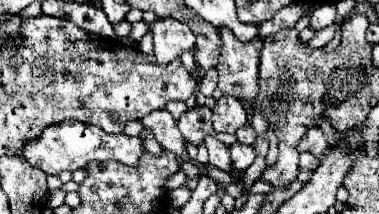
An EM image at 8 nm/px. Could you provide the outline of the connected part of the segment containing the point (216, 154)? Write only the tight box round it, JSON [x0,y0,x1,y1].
[203,136,231,172]

